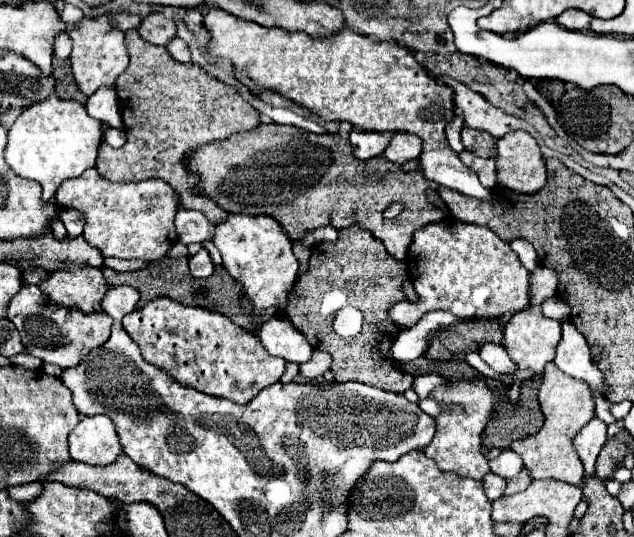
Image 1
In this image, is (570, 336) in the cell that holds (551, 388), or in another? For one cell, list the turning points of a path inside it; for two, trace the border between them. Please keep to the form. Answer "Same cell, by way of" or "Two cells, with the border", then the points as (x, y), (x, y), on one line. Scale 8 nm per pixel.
Two cells, with the border (554, 362), (564, 373), (586, 381), (591, 388)

